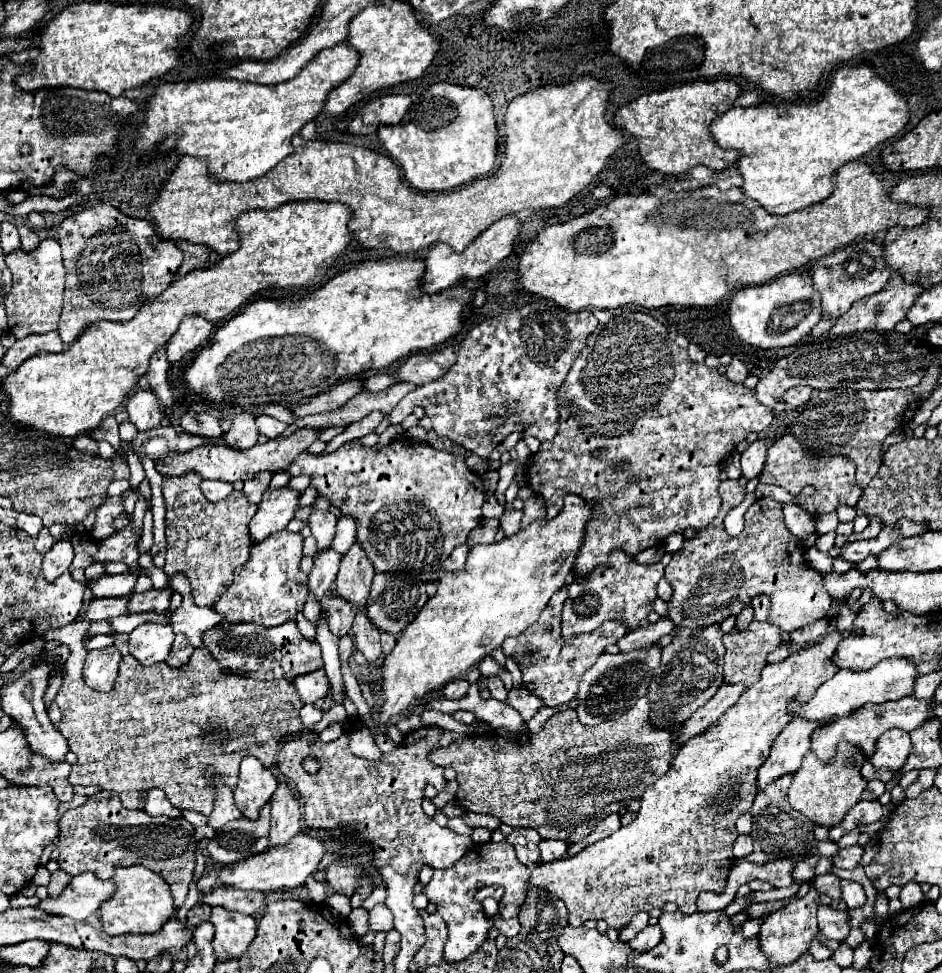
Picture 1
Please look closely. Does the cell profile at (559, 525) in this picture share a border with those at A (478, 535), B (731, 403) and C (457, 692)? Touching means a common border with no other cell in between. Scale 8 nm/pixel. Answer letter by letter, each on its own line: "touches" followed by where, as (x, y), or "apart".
A: touches (482, 543)
B: touches (585, 526)
C: touches (451, 681)

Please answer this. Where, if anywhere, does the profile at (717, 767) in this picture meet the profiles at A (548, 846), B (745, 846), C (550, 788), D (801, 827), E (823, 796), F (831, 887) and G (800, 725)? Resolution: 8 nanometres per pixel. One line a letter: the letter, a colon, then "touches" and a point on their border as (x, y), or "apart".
A: touches (553, 859)
B: touches (733, 845)
C: touches (661, 775)
D: touches (753, 801)
E: apart
F: apart
G: touches (768, 754)

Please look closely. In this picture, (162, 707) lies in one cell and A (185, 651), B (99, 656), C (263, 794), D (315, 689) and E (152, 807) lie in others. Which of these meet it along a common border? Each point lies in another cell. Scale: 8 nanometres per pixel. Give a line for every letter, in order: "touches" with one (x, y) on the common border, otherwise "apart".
A: touches (183, 665)
B: touches (100, 690)
C: touches (241, 761)
D: touches (297, 693)
E: touches (164, 793)

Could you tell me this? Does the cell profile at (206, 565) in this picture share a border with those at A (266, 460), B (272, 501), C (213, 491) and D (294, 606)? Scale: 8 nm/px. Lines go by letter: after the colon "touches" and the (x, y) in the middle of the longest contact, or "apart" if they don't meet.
A: touches (186, 473)
B: touches (249, 522)
C: touches (212, 500)
D: touches (232, 575)

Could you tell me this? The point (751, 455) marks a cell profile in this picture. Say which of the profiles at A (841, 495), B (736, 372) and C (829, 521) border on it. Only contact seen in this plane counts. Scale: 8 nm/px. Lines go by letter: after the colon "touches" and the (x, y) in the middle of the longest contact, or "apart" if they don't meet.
A: touches (764, 462)
B: apart
C: apart

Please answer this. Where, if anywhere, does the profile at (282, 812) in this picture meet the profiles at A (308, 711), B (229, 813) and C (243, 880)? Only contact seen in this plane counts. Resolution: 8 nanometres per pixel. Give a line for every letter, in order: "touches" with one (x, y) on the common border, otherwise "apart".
A: apart
B: apart
C: touches (285, 844)

